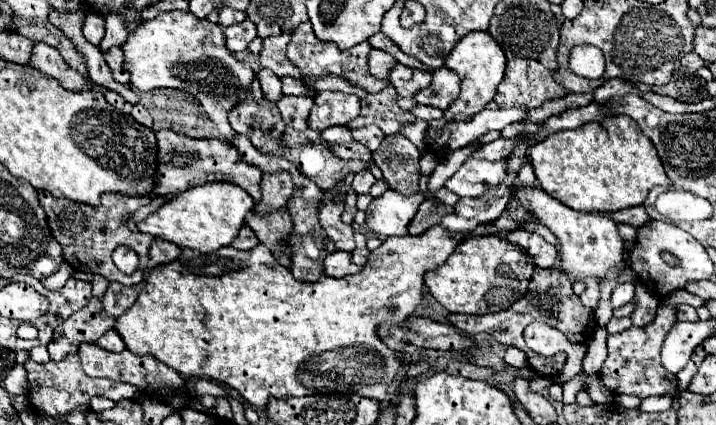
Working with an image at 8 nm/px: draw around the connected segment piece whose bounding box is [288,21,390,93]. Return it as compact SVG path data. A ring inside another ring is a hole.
M302 23L300 27L296 27L296 31L292 31L292 39L288 43L288 59L292 63L296 63L304 75L326 75L326 73L336 73L336 75L342 75L346 79L350 79L352 83L364 87L368 93L378 93L382 91L384 87L390 85L388 79L376 79L370 75L368 71L368 55L372 51L372 45L368 41L364 43L358 43L356 47L348 49L348 51L342 51L336 47L336 43L326 43L326 41L320 41L316 39L314 31L312 31L312 23Z

